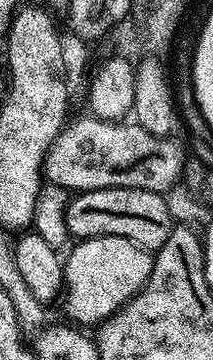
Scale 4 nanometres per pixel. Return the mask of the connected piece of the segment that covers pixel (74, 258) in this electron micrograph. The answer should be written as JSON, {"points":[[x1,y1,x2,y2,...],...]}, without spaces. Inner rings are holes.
{"points":[[88,237,79,239,75,244,70,253,65,253,62,270,64,299,61,304,63,303,62,308,66,311,65,319,78,326,98,326,103,320,119,312,145,286,152,274,154,257,126,237]]}

